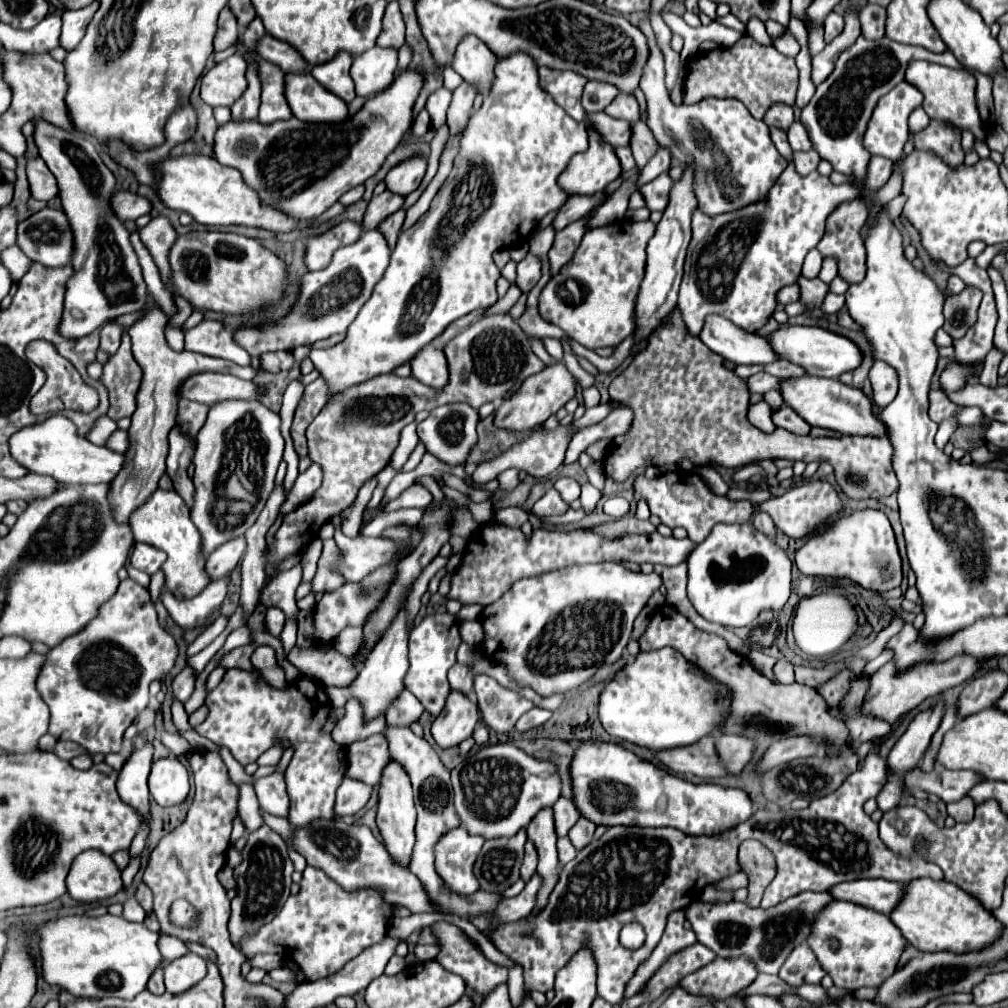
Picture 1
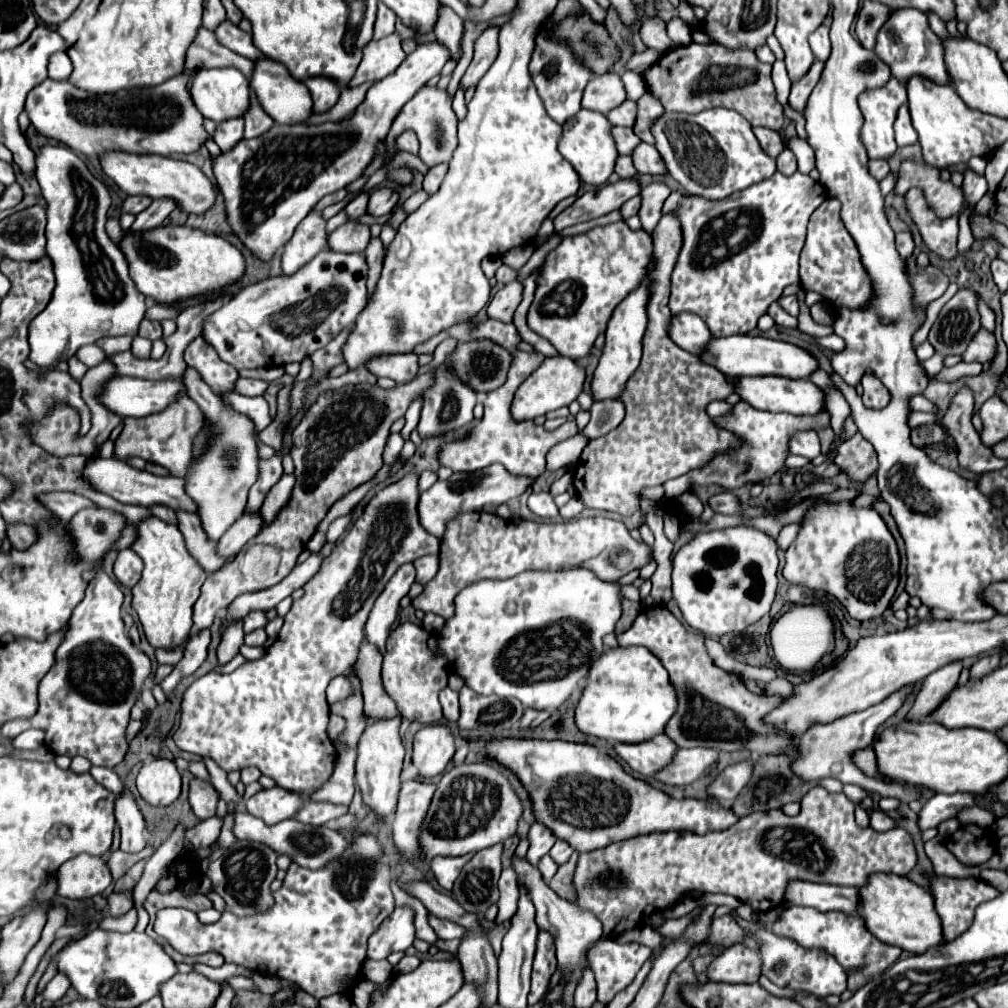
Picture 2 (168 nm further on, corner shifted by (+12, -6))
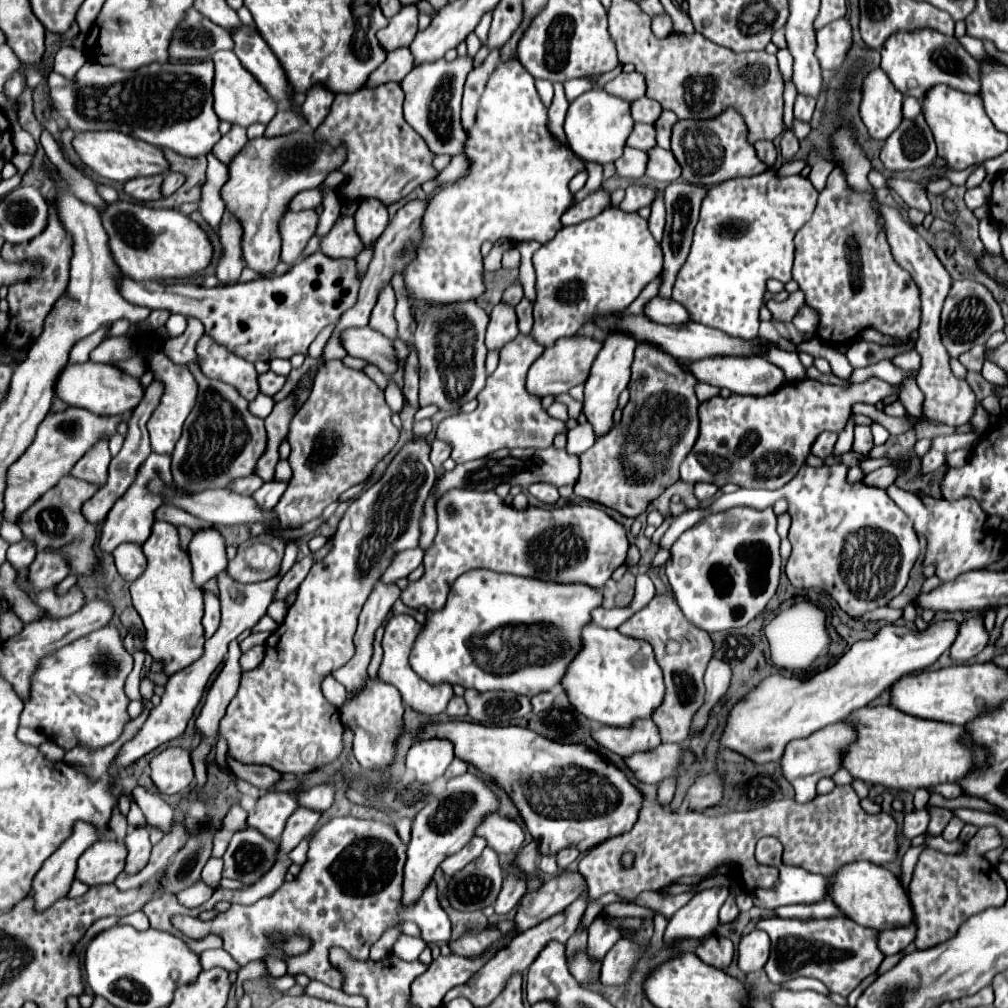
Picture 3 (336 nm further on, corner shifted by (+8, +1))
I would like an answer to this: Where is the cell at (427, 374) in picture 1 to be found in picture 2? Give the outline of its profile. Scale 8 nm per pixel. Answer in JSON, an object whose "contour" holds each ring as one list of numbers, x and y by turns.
{"contour":[[389,354,383,358,371,358,371,362,367,362,365,366,367,370,371,370,371,374,375,374,377,378,385,376,395,380,397,384,405,384,411,382,417,374,417,354]]}

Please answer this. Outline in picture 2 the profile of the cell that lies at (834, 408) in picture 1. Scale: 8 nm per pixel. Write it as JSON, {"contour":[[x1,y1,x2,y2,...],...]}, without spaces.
{"contour":[[759,376,759,378,737,378,731,382,733,392,739,394,743,402,749,402,757,410,769,412,789,412,797,416,805,414,819,414,825,408,823,390,817,388,811,380,789,380,789,378,775,378,775,376]]}

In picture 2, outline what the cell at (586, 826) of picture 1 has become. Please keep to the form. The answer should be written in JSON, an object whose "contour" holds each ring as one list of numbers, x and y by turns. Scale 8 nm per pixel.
{"contour":[[557,840,555,846,549,850,549,854,551,854,551,858,553,858,557,864,565,864,565,862,569,860,569,856,573,854,573,848,571,848,567,842]]}

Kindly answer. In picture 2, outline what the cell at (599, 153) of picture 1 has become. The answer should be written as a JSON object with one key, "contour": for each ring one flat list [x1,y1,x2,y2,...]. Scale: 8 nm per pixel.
{"contour":[[581,108,579,114,575,114,575,118,569,118,563,124,563,134,559,140,559,152,563,154,565,160,571,162,571,166,577,170,581,180,587,184,601,186,613,174,613,166,615,166,619,152,615,150,615,140,611,138,611,128,613,126,605,114,585,110,585,108]]}

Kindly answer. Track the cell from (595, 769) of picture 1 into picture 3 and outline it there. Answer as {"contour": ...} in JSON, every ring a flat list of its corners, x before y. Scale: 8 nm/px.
{"contour":[[447,721,423,727,419,739,427,737,445,737,455,745,455,757,475,765,483,773,491,775,513,799,517,805,529,833,541,839,541,853,555,855,563,847,577,847,581,853,593,849,595,845,629,833,635,821,639,819,639,811,643,807,643,793,629,783,627,775,607,763,599,753,587,749,577,743,557,743,551,741,531,729,525,727,487,727,469,721]]}

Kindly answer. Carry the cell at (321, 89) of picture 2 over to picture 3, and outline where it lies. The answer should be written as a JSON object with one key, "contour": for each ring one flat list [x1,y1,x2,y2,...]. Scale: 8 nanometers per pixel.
{"contour":[[313,85,305,93,305,101,301,105,301,111,303,111,303,115,307,115,309,127,317,129,321,125,321,121,327,117,327,111,333,103,333,97,335,95,331,95,331,91,323,85]]}

